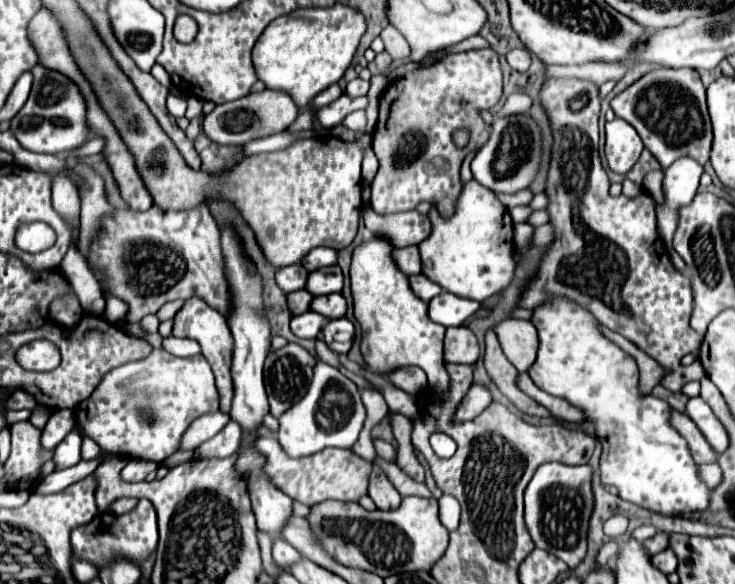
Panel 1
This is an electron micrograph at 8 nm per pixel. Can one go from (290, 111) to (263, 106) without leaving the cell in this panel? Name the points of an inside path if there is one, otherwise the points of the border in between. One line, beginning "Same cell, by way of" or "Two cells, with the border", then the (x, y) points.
Same cell, by way of (277, 102)

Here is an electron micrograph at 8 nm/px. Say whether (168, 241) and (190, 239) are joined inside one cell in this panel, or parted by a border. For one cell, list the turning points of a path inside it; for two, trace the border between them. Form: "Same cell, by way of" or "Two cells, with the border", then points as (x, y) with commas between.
Same cell, by way of (179, 241)

